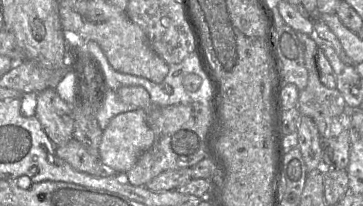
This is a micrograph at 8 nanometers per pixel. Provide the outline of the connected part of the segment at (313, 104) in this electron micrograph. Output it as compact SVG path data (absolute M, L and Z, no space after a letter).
M296 32L303 44L305 67L308 71L308 82L306 87L300 90L297 108L301 115L314 121L320 136L323 137L332 119L340 116L347 104L336 88L327 88L320 81L316 63L319 50L317 42L308 34Z

